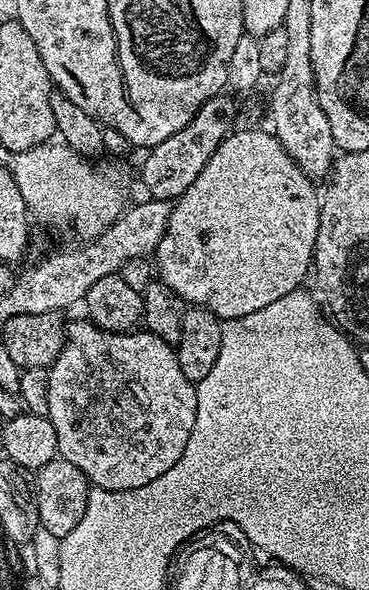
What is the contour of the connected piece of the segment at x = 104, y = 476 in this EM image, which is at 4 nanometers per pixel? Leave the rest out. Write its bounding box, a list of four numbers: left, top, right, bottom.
[48,317,197,491]

